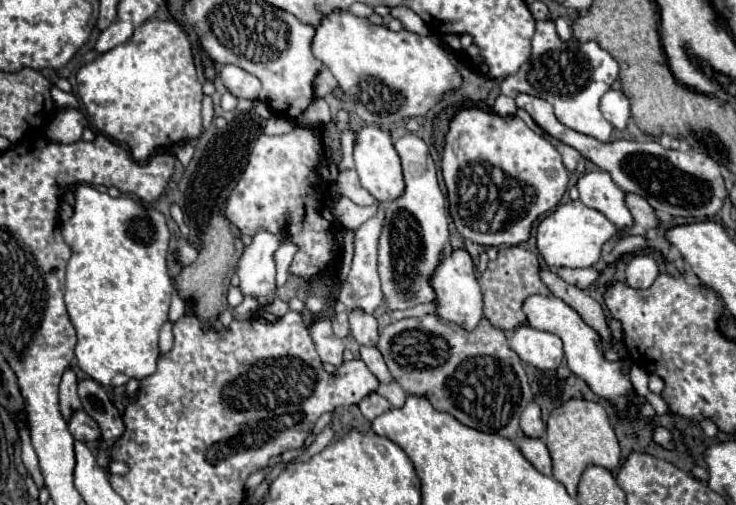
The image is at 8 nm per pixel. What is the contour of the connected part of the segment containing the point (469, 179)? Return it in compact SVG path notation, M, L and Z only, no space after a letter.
M463 108L453 114L445 134L441 172L447 186L449 212L457 230L481 246L517 246L525 242L533 222L559 204L569 182L561 154L545 136L533 132L517 116L499 116L481 108Z

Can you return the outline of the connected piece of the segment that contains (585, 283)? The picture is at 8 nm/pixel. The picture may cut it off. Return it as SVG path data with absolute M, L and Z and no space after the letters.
M557 268L557 274L567 284L577 286L577 288L589 288L599 276L599 272L595 268L575 268L575 270L571 270L571 268Z

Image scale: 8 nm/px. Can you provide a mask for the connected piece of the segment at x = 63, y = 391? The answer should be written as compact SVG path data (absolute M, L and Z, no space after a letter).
M65 370L61 386L59 386L59 406L65 420L71 420L73 412L81 410L81 402L77 396L77 376L73 370Z

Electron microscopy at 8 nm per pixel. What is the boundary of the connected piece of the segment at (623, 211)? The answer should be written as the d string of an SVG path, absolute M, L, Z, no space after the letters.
M593 170L579 176L577 190L579 190L579 200L585 206L599 210L615 226L625 228L633 224L629 208L623 202L625 192L611 180L611 176L605 170Z

